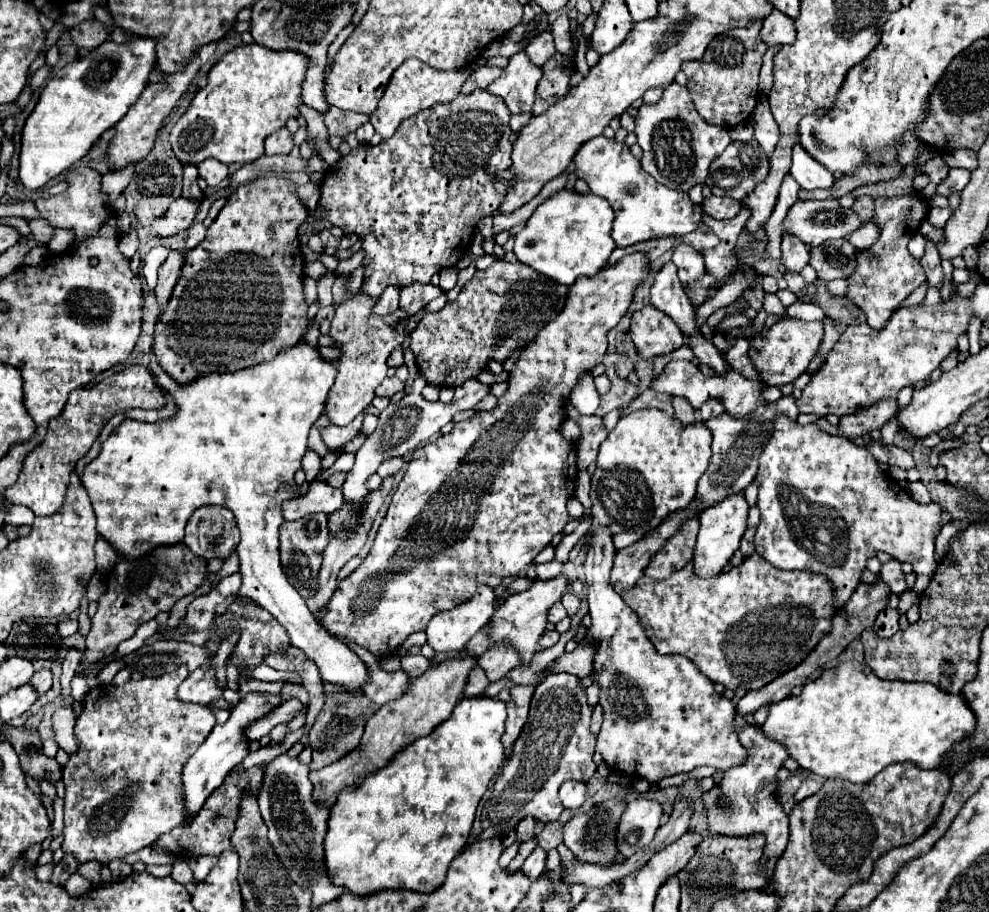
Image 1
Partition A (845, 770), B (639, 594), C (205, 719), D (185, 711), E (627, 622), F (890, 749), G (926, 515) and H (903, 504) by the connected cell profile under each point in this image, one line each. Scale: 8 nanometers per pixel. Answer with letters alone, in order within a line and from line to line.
A F
B
C D
E
G H

